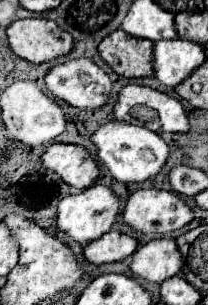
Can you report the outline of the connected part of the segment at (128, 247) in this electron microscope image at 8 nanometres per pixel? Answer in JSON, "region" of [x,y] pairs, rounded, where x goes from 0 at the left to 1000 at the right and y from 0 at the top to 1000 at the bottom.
{"region":[[[524,757],[466,790],[438,790],[409,803],[399,836],[409,856],[486,869],[486,862],[534,862],[534,856],[582,856],[620,843],[659,816],[659,790],[620,770],[591,770],[572,757]]]}

